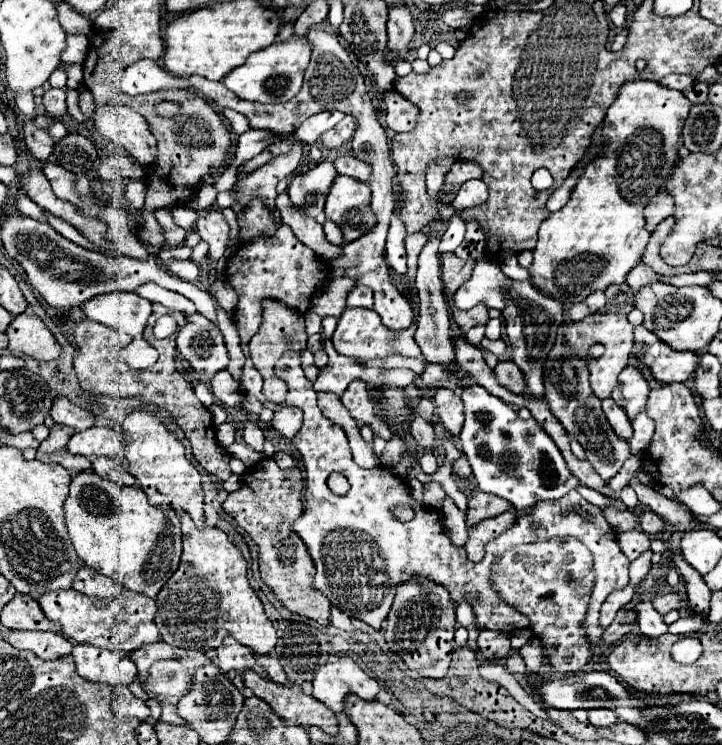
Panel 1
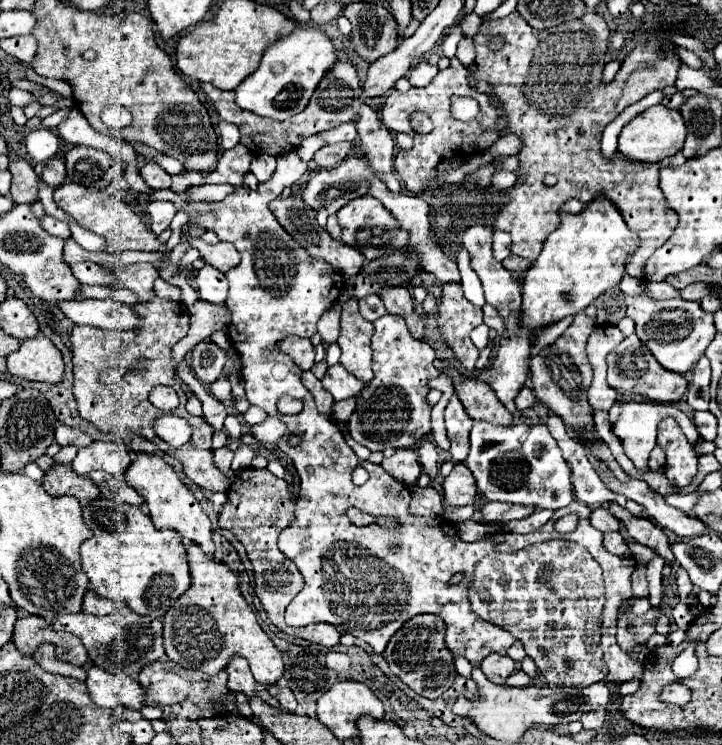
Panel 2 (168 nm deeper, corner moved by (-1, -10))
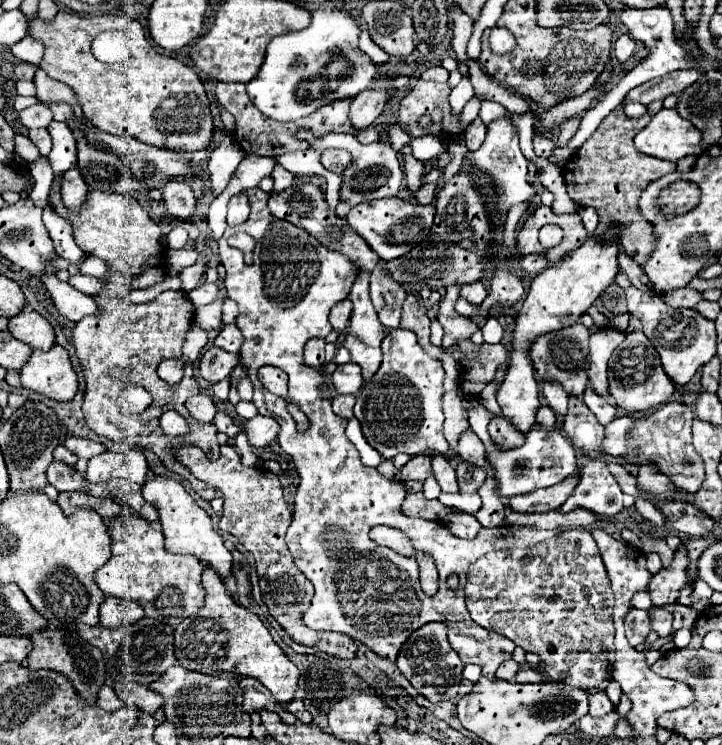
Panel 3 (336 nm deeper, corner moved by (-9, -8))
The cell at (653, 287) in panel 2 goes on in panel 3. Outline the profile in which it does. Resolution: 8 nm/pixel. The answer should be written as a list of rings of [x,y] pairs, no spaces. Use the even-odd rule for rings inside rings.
[[[620,246],[620,252],[618,252],[618,262],[620,262],[620,270],[624,270],[624,272],[628,274],[628,278],[630,278],[630,282],[632,282],[632,286],[652,290],[652,284],[648,284],[648,278],[644,276],[642,268],[640,268],[634,260],[630,260],[630,256],[624,252],[624,248],[622,248],[622,246]]]

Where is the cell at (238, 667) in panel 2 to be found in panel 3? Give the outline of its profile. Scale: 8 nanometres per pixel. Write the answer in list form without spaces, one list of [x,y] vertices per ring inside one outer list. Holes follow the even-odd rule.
[[[242,678],[240,680],[240,688],[244,692],[244,702],[242,702],[242,710],[246,714],[252,712],[260,712],[260,710],[270,710],[276,712],[284,724],[296,724],[294,714],[290,714],[288,710],[284,710],[282,706],[276,704],[274,696],[268,692],[268,688],[264,688],[260,682],[252,680],[252,678]]]

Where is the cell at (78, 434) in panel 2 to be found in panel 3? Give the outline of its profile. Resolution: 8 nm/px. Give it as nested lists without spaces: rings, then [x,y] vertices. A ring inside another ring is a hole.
[[[68,436],[66,448],[70,452],[74,452],[78,458],[84,458],[84,460],[90,460],[92,456],[98,456],[98,454],[102,454],[106,450],[98,442],[92,442],[92,440],[86,440],[86,438],[76,438],[76,436]]]

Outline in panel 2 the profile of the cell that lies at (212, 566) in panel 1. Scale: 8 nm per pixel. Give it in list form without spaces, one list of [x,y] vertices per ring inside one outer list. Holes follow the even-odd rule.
[[[190,544],[186,552],[192,584],[164,614],[166,656],[184,668],[202,670],[214,676],[228,664],[232,654],[240,654],[250,662],[250,670],[258,682],[278,682],[284,672],[282,654],[260,628],[256,614],[240,594],[238,574],[232,572],[228,564],[206,556],[198,544]]]

